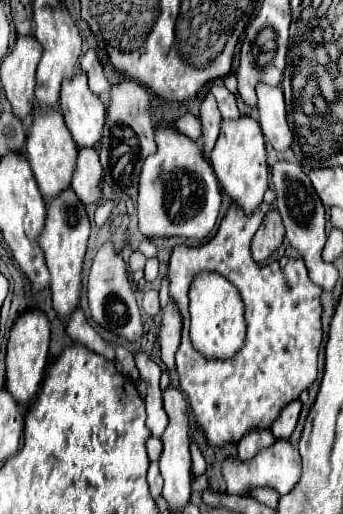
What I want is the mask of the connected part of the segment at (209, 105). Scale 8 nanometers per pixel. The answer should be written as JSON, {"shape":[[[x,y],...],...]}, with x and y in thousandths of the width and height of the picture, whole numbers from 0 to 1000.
{"shape":[[[615,181],[598,189],[598,196],[586,204],[586,228],[580,232],[586,232],[586,247],[592,247],[592,298],[609,302],[633,278],[644,235],[650,235]]]}

